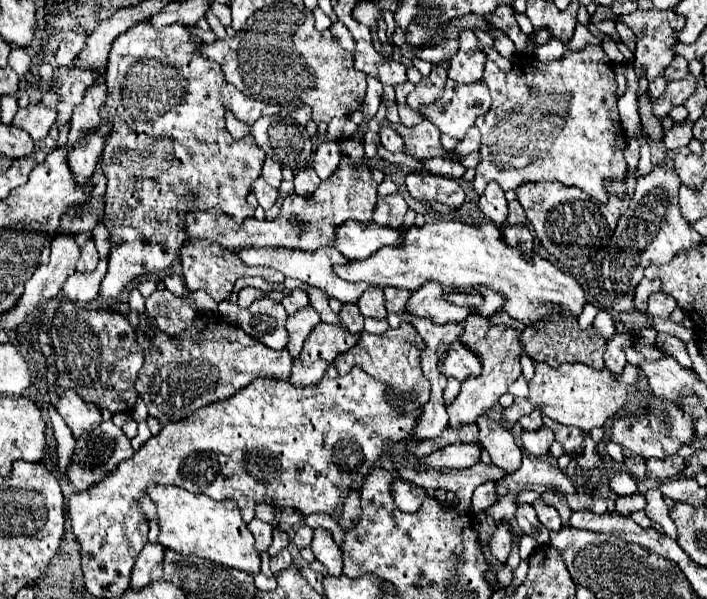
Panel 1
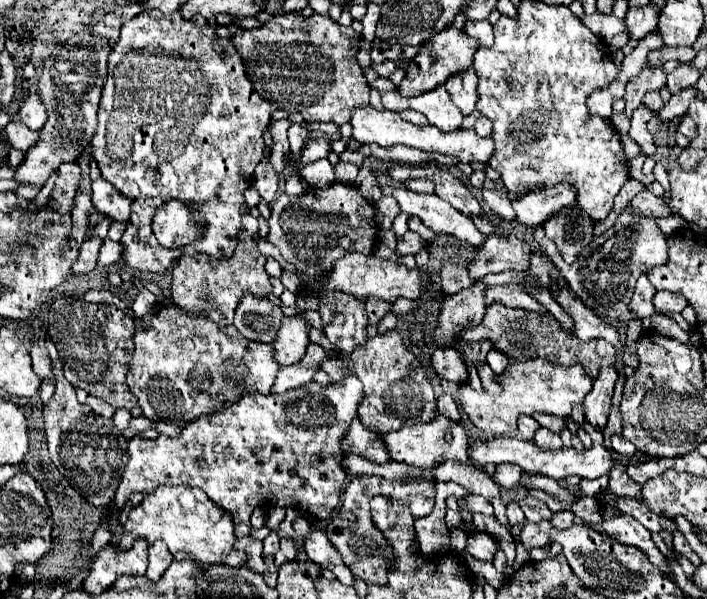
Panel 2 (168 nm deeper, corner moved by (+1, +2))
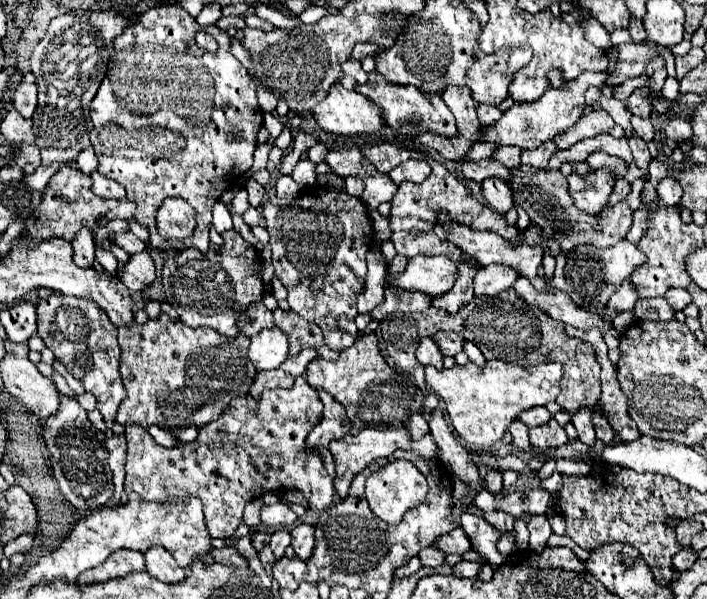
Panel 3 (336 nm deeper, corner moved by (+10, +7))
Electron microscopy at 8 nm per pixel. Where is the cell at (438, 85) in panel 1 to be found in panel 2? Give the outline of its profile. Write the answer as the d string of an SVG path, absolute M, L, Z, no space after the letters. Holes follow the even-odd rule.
M447 26L443 28L443 32L431 36L419 50L419 54L411 60L411 64L407 66L407 74L399 86L399 94L409 98L409 96L419 96L423 92L429 92L431 88L437 88L439 84L445 84L447 78L455 76L457 72L467 70L473 64L473 56L479 48L479 42L475 38L469 38L463 30L455 28L455 26Z

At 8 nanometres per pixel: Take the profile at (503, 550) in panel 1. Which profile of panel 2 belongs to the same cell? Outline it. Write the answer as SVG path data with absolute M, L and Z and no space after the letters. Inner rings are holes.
M471 532L467 536L465 550L473 558L477 558L481 562L491 562L493 556L495 556L495 552L497 552L497 546L495 546L495 540L491 536L487 536L485 532Z

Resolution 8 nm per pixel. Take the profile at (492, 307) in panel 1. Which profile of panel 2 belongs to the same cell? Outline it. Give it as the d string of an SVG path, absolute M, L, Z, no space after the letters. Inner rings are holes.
M503 284L503 286L487 286L485 290L485 300L487 306L493 302L503 302L505 306L511 308L525 308L537 314L547 312L547 308L543 304L537 302L537 298L533 294L529 294L525 288L517 286L517 284Z

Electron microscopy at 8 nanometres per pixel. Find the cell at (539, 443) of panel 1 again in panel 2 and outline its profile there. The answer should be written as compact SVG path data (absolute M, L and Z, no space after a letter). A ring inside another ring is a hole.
M539 428L533 440L535 440L541 448L547 448L547 450L559 450L559 448L563 446L561 436L555 434L555 432L551 432L551 430L547 430L547 428Z

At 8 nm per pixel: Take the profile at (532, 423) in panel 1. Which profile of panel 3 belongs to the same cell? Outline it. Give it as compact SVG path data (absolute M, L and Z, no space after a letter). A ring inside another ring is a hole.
M514 419L512 421L510 433L512 433L512 441L514 441L514 445L518 449L524 449L526 451L526 447L530 447L530 443L528 443L528 427L520 419Z

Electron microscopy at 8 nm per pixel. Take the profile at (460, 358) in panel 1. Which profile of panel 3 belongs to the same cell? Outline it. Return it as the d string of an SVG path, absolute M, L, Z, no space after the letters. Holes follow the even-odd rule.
M422 339L416 349L416 359L426 367L426 383L438 393L448 409L452 425L456 433L474 449L490 449L496 441L500 441L510 427L510 423L518 417L518 413L546 405L556 399L560 393L560 363L542 363L538 367L518 367L504 361L488 361L484 367L468 363L464 367L456 365L452 369L444 369L444 355L438 351L438 345L432 339Z

